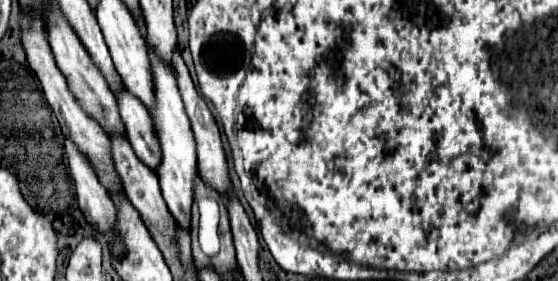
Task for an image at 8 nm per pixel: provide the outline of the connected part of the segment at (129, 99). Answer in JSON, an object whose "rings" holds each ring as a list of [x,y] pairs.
{"rings":[[[120,85],[114,97],[118,103],[120,119],[126,127],[128,141],[132,141],[132,149],[136,149],[136,155],[150,169],[154,169],[160,163],[160,145],[156,145],[156,137],[152,137],[152,125],[148,125],[148,109],[124,85]]]}

